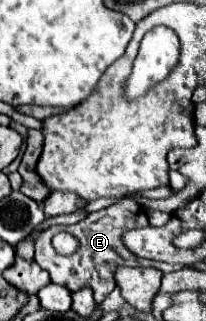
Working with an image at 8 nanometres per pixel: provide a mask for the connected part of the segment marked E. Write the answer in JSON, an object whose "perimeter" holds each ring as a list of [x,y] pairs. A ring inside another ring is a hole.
{"perimeter":[[[125,199],[125,201],[119,201],[107,209],[101,209],[97,213],[89,213],[87,219],[79,221],[77,225],[55,225],[55,227],[49,227],[45,231],[39,233],[39,237],[35,239],[35,261],[41,265],[41,268],[47,270],[50,274],[50,280],[52,283],[63,285],[67,287],[71,292],[77,291],[82,287],[91,287],[94,291],[94,299],[97,305],[115,289],[115,267],[119,265],[127,265],[127,267],[155,267],[163,273],[171,273],[171,271],[177,271],[181,269],[179,265],[169,265],[169,263],[161,263],[161,261],[149,261],[149,259],[139,259],[135,257],[133,253],[129,253],[123,243],[121,243],[121,235],[129,229],[135,229],[135,227],[147,227],[149,221],[147,221],[147,215],[145,215],[145,209],[135,203],[133,199]],[[59,231],[67,231],[71,233],[77,241],[79,241],[79,247],[73,255],[59,255],[53,245],[51,245],[51,239],[55,233]]]}

